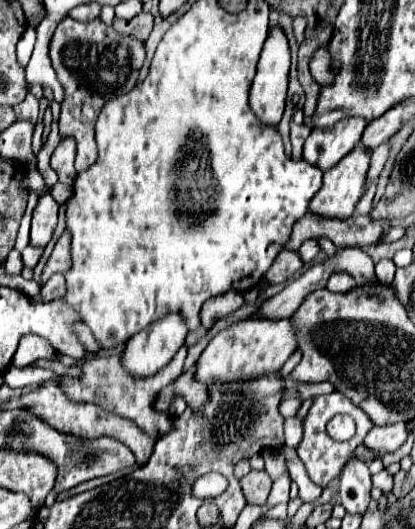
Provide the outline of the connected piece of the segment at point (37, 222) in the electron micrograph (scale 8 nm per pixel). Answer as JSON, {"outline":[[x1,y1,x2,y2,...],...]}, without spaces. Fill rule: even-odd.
{"outline":[[51,194,41,196,33,210,33,220,31,220,31,246,33,248,47,246,57,226,57,214,59,214,59,204,51,198]]}

